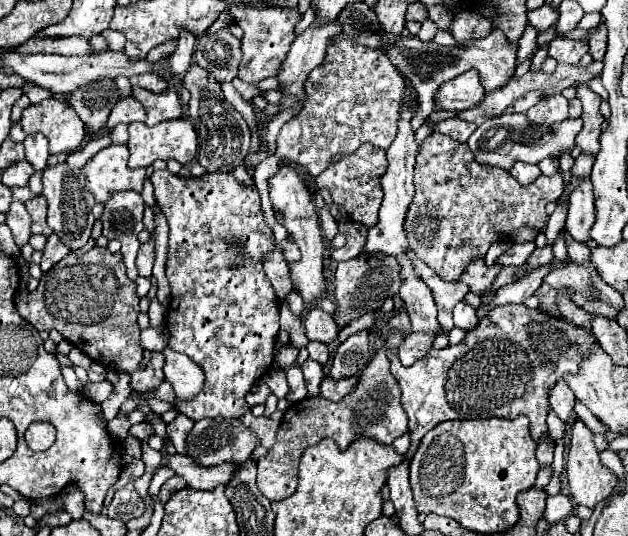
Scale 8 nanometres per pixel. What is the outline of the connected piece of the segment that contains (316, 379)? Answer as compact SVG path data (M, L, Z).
M306 359L306 361L302 363L302 371L304 371L308 395L318 395L318 393L320 393L320 383L322 383L322 379L324 379L322 365L316 363L314 359Z

